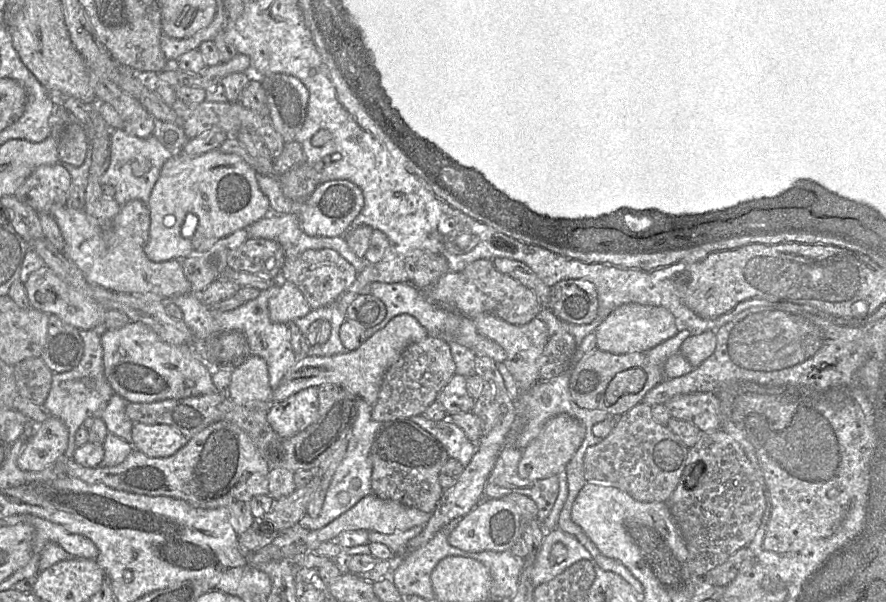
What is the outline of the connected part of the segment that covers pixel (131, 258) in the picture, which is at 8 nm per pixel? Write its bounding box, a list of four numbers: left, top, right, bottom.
[50,200,191,299]

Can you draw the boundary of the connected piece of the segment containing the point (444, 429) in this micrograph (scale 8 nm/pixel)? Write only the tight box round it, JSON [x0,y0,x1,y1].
[409,415,476,467]

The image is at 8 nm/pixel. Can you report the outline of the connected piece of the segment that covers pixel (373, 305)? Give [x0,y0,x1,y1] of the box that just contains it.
[346,294,385,329]

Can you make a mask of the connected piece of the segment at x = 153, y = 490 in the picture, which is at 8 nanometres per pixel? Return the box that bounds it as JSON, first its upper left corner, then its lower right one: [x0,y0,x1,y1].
[66,421,269,536]

